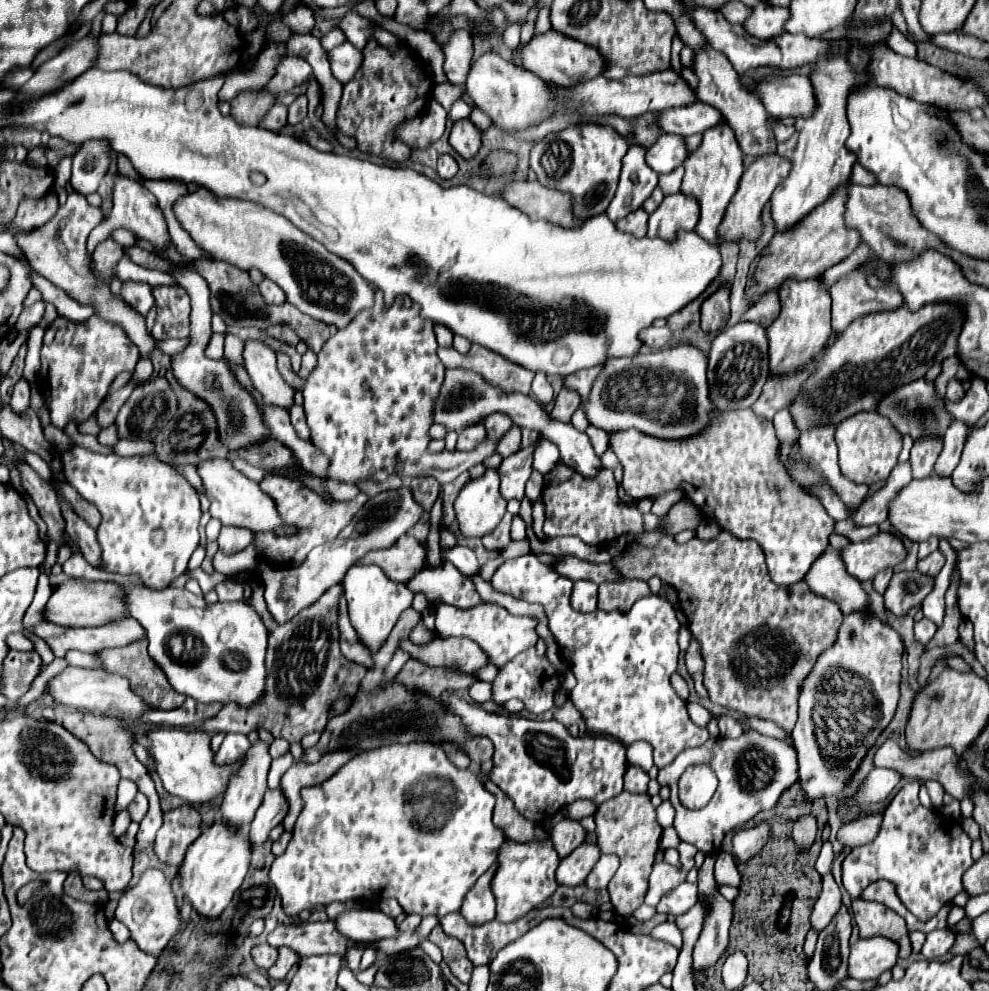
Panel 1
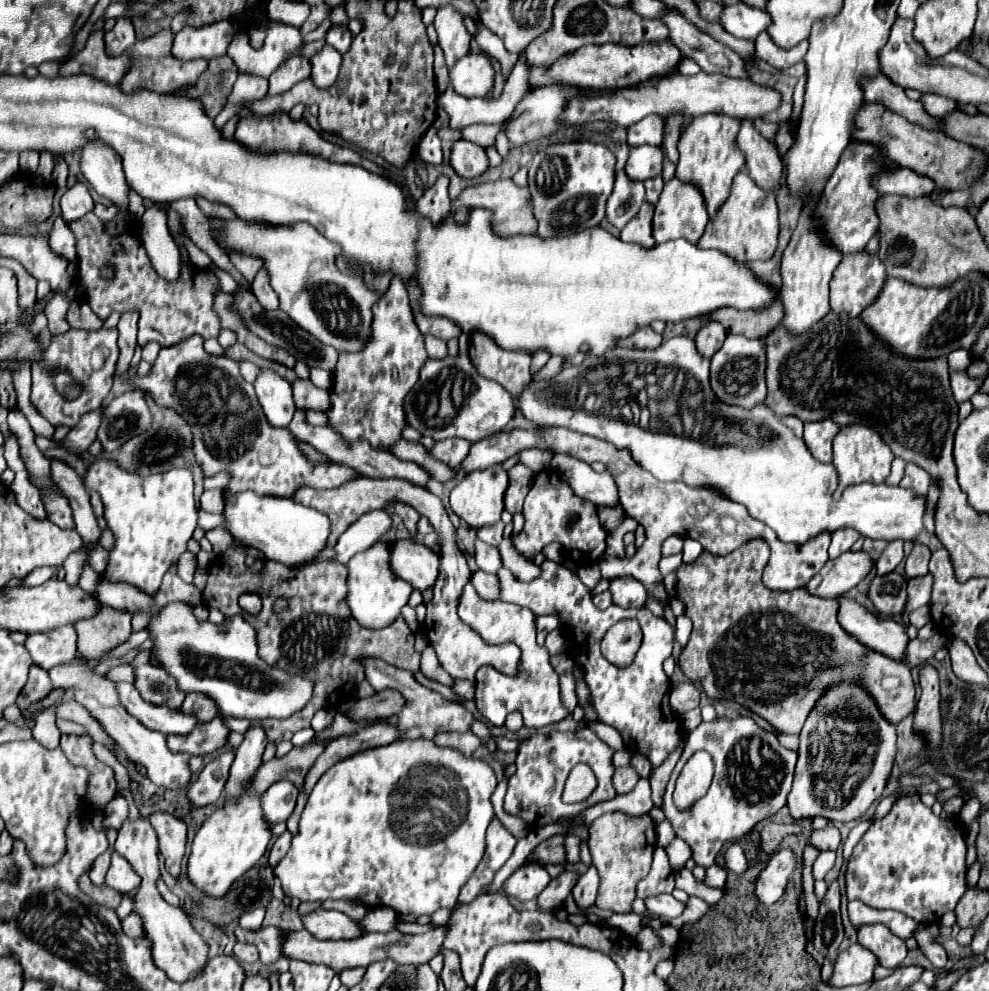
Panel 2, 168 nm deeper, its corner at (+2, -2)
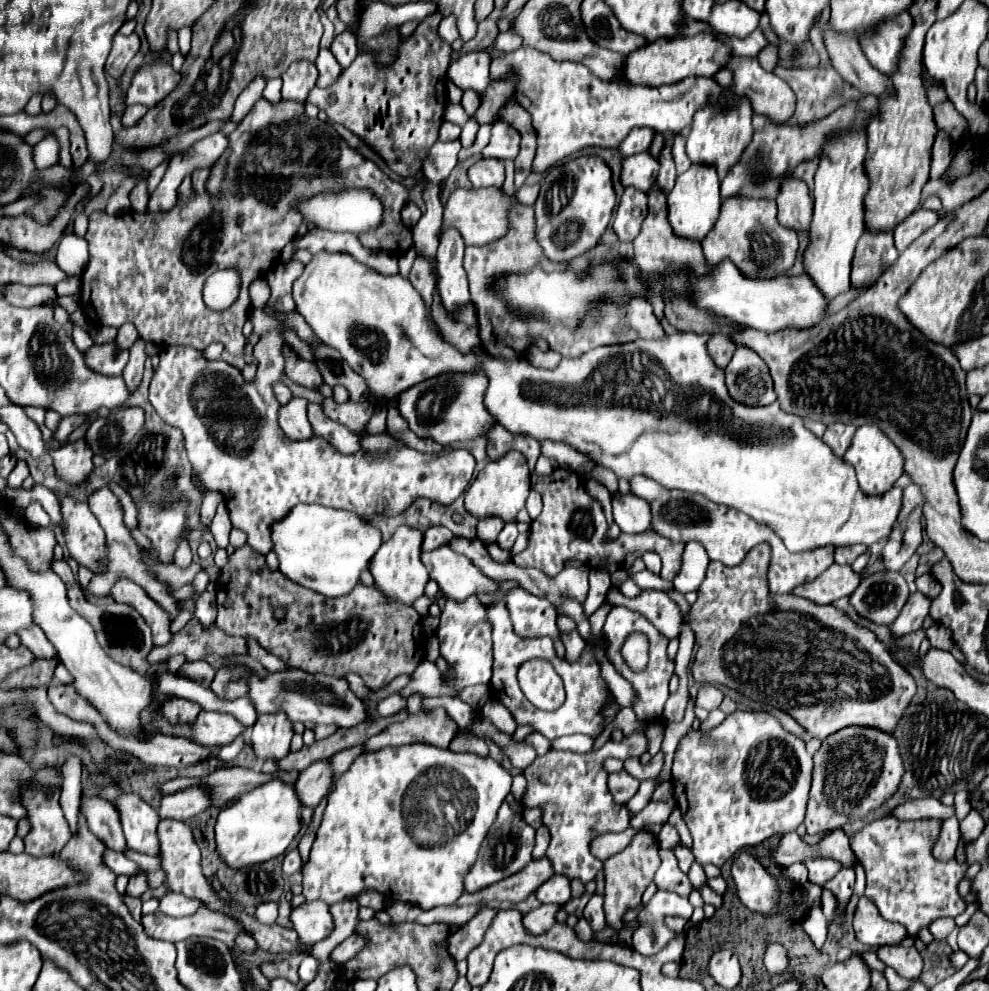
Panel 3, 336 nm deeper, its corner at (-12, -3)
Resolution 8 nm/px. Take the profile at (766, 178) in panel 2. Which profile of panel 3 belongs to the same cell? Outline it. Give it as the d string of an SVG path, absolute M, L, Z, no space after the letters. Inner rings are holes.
M794 176L784 178L780 186L780 196L776 196L778 220L782 226L794 230L806 230L812 220L812 198L808 186Z

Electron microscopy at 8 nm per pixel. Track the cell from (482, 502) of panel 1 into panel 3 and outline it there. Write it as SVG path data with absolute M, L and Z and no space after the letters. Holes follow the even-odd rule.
M512 450L504 454L500 460L486 464L474 482L464 492L464 508L478 520L482 518L502 518L504 522L514 522L516 514L524 508L530 492L530 468L524 454Z

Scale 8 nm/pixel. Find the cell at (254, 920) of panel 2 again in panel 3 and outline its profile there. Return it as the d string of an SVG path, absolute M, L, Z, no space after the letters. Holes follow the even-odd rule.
M264 902L256 908L256 920L262 924L274 924L278 918L278 904L276 902Z

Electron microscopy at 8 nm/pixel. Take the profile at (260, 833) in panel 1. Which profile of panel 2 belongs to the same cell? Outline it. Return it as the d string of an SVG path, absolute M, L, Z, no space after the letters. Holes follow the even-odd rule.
M278 781L274 783L264 795L262 795L262 807L266 813L266 819L270 823L280 823L290 817L296 805L298 789L290 785L290 781Z

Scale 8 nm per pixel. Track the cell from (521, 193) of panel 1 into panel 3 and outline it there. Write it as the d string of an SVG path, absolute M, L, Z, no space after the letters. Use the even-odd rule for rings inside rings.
M480 188L480 190L454 190L444 206L444 224L460 230L466 246L484 246L508 234L508 212L516 206L516 196L508 196L504 188Z

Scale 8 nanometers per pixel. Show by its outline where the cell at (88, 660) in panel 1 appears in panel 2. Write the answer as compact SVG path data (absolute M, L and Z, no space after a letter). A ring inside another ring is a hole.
M122 665L122 667L116 667L112 669L106 677L110 677L114 683L116 681L126 681L126 683L134 683L134 669L130 665Z

